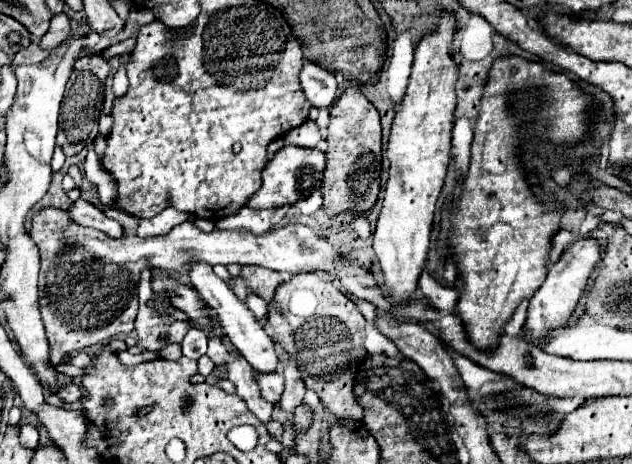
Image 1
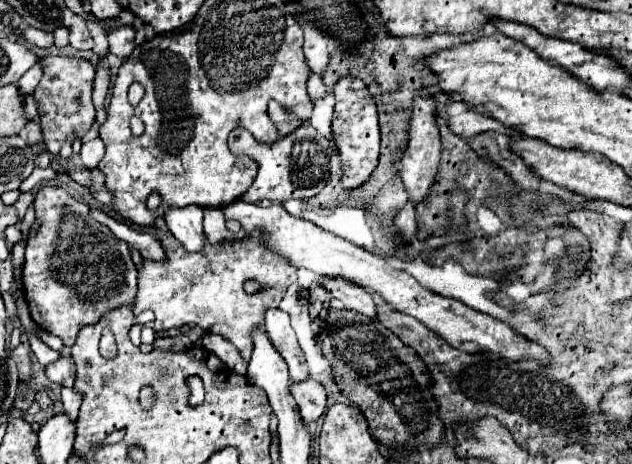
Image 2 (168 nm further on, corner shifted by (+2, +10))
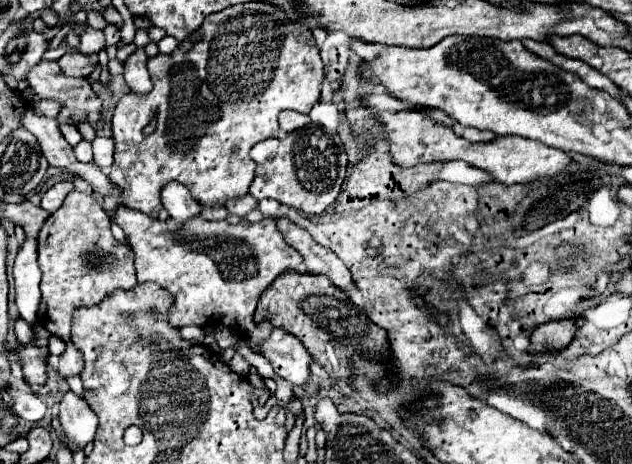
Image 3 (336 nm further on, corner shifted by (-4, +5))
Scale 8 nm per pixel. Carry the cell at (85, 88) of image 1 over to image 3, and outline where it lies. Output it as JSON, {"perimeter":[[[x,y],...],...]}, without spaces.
{"perimeter":[[[41,61],[37,67],[33,67],[31,75],[27,75],[27,83],[33,87],[39,99],[51,99],[61,105],[61,111],[57,115],[57,121],[79,125],[89,123],[95,125],[101,119],[101,97],[93,91],[91,83],[83,77],[67,77],[61,73],[57,61]]]}

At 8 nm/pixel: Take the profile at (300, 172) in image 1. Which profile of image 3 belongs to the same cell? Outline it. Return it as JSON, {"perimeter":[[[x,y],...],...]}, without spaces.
{"perimeter":[[[309,123],[281,139],[259,141],[251,151],[251,159],[257,163],[257,173],[249,193],[261,199],[277,199],[303,213],[323,213],[339,195],[345,179],[347,155],[339,135],[327,133],[323,127]]]}

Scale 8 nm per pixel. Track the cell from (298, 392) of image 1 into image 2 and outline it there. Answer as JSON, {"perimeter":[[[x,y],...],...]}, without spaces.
{"perimeter":[[[275,308],[267,310],[267,314],[265,314],[265,332],[267,332],[271,344],[281,354],[281,358],[287,362],[291,380],[293,382],[307,380],[305,354],[297,344],[295,332],[289,324],[289,314],[285,314],[281,310],[275,310]]]}

